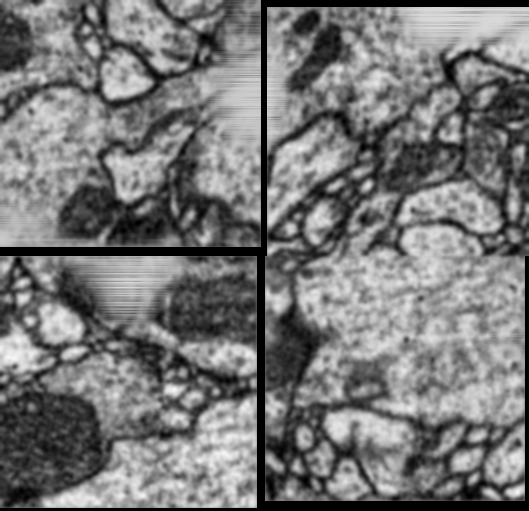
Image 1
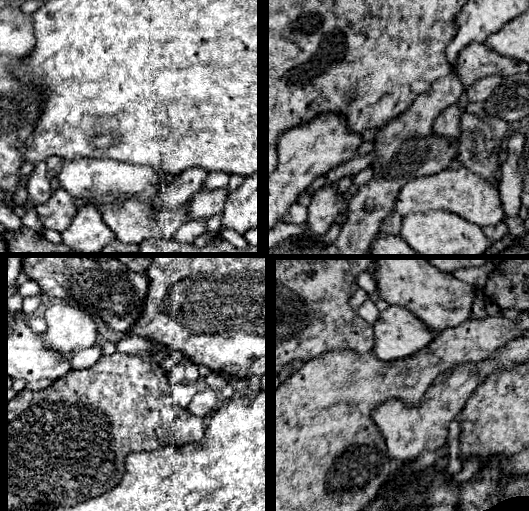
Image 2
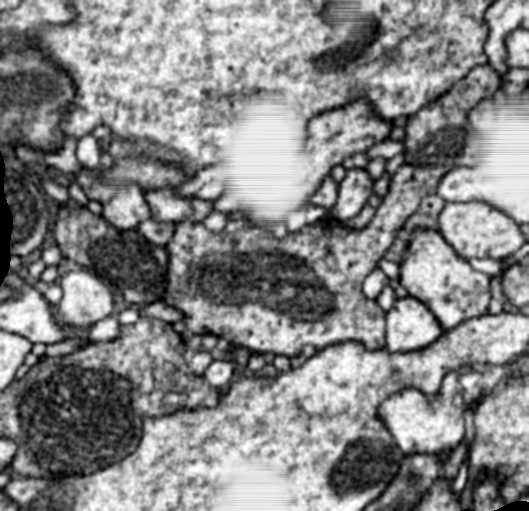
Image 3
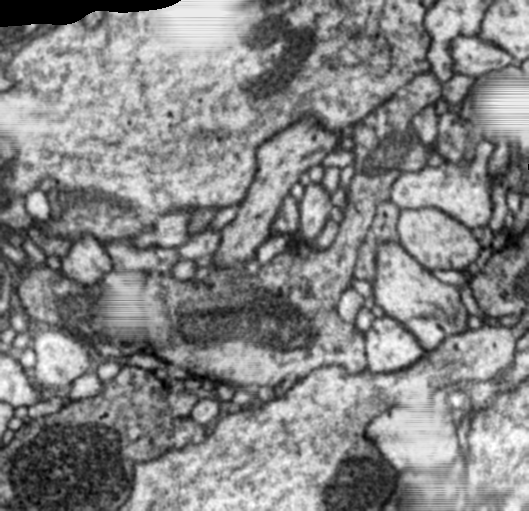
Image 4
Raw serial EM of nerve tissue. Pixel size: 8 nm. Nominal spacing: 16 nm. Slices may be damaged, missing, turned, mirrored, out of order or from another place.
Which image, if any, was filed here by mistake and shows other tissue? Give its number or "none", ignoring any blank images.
none

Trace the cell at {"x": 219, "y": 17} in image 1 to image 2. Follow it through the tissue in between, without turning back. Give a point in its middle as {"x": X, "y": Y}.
{"x": 476, "y": 278}

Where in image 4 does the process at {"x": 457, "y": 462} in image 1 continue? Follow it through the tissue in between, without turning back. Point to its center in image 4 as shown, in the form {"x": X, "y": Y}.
{"x": 201, "y": 245}

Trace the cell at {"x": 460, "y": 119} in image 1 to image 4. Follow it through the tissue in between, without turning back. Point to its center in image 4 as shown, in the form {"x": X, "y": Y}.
{"x": 426, "y": 123}

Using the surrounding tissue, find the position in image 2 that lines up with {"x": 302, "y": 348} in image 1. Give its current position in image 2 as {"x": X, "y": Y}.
{"x": 42, "y": 96}

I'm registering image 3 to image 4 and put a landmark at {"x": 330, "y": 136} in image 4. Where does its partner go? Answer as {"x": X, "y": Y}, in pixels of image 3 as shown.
{"x": 381, "y": 126}

